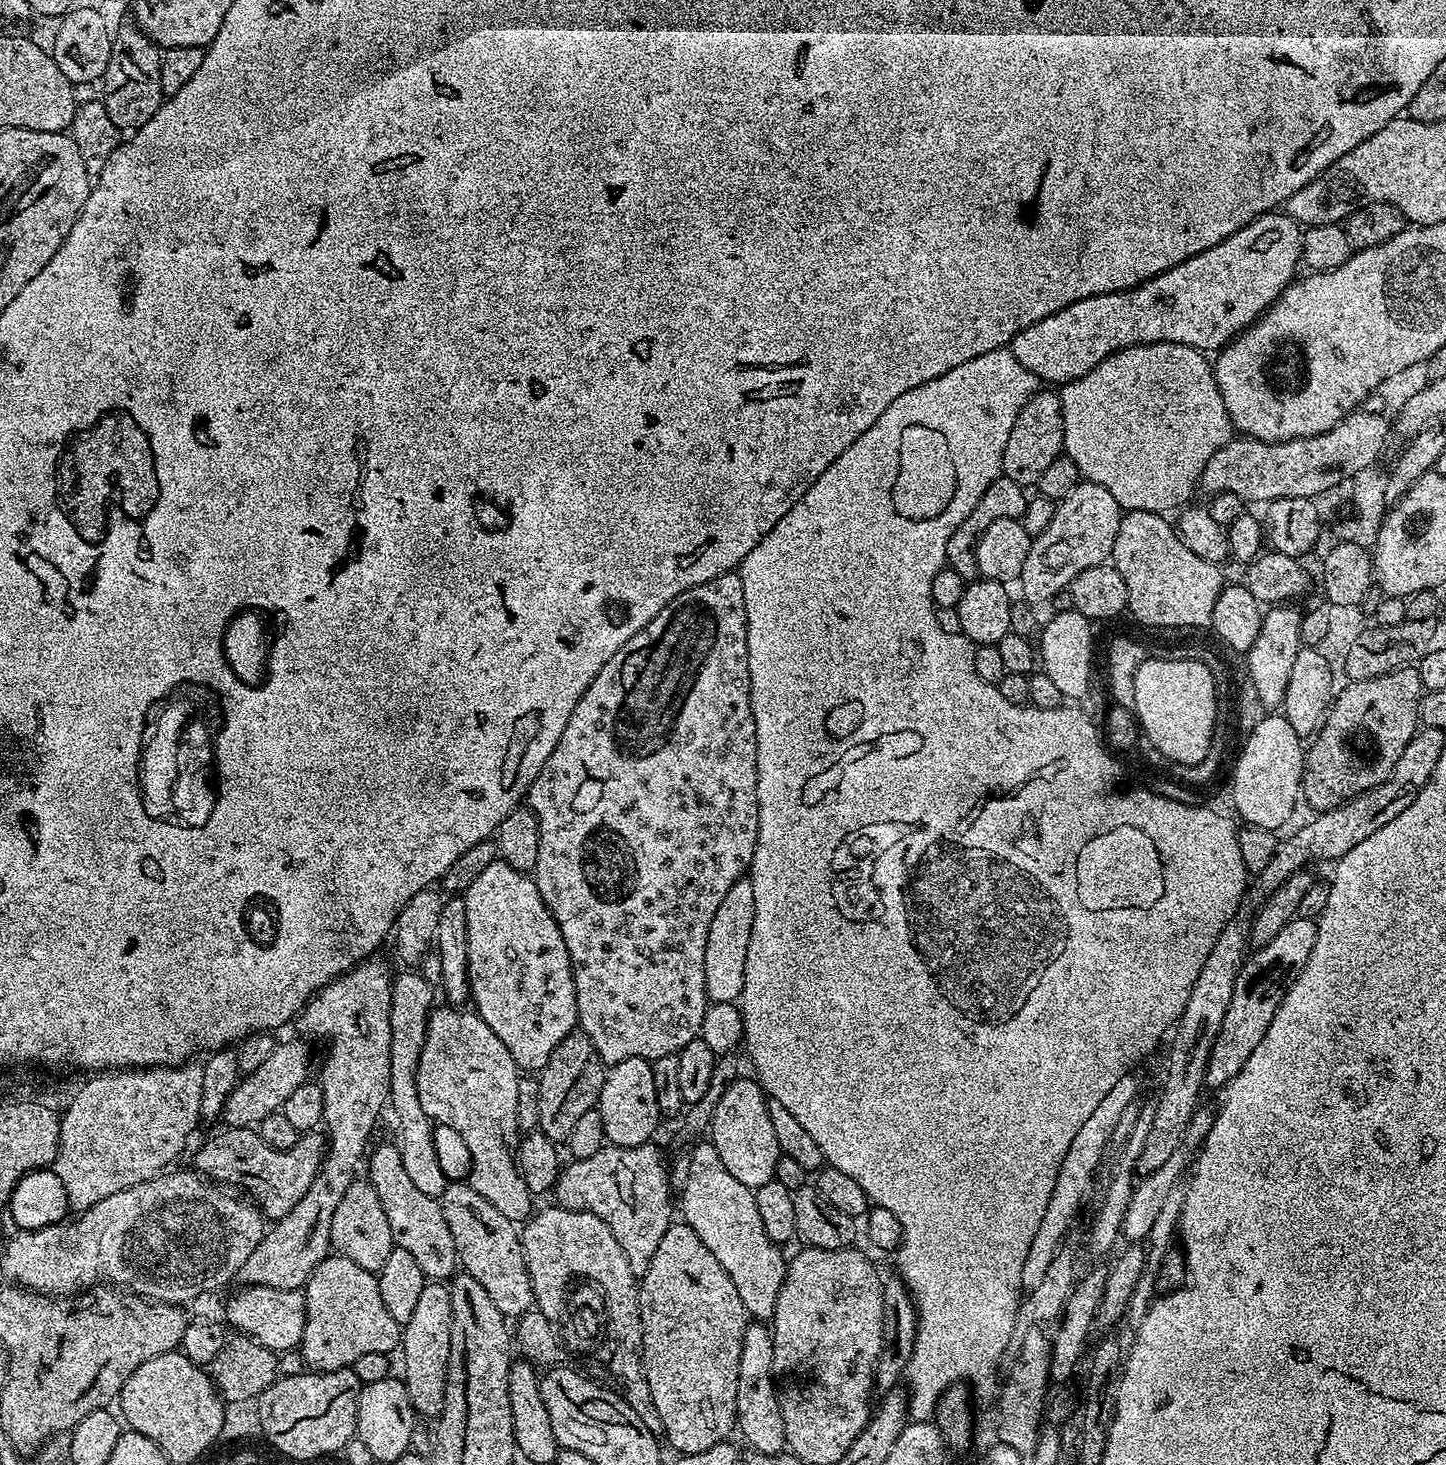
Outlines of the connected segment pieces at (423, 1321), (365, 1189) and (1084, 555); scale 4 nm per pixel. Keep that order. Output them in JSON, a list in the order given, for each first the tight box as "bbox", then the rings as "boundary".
[{"bbox":[399,1282,452,1417],"boundary":[[[444,1282],[425,1283],[418,1298],[418,1307],[414,1314],[402,1325],[402,1339],[399,1351],[404,1351],[404,1373],[402,1379],[410,1394],[412,1409],[421,1417],[439,1417],[444,1405],[446,1374],[450,1362],[450,1326],[452,1325],[452,1307],[450,1306],[449,1285]]]},{"bbox":[330,1179,394,1273],"boundary":[[[367,1179],[353,1180],[350,1190],[346,1190],[342,1202],[338,1202],[338,1210],[334,1210],[334,1218],[330,1222],[330,1238],[332,1248],[339,1255],[350,1258],[350,1262],[362,1266],[362,1270],[379,1273],[380,1268],[386,1266],[386,1258],[390,1258],[394,1247],[390,1234],[390,1222],[386,1222],[386,1210],[382,1210],[382,1202],[378,1202],[378,1190],[374,1190],[374,1186],[368,1183]]]},{"bbox":[1018,480,1121,604],"boundary":[[[1085,480],[1076,484],[1074,490],[1057,503],[1053,521],[1042,534],[1033,537],[1018,581],[1021,597],[1031,604],[1049,603],[1054,594],[1065,591],[1082,570],[1107,563],[1121,515],[1120,504],[1104,486]]]}]

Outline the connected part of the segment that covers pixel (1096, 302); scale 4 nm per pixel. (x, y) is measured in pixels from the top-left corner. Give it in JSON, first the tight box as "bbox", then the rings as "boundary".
{"bbox":[1011,211,1302,386],"boundary":[[[1283,211],[1263,212],[1218,242],[1218,246],[1210,246],[1210,250],[1202,250],[1196,256],[1186,258],[1178,266],[1158,273],[1137,288],[1082,298],[1042,318],[1042,322],[1026,326],[1011,342],[1014,358],[1018,358],[1018,362],[1022,362],[1022,366],[1026,366],[1026,370],[1030,370],[1030,374],[1037,376],[1041,382],[1048,383],[1049,380],[1056,384],[1052,386],[1063,386],[1097,368],[1107,356],[1135,344],[1184,344],[1205,354],[1215,353],[1253,324],[1292,283],[1297,275],[1296,267],[1299,269],[1302,264],[1301,235],[1301,225]]]}

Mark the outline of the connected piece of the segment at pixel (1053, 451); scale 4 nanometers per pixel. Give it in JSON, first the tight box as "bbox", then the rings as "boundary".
{"bbox":[1000,391,1064,486],"boundary":[[[1055,391],[1035,392],[1014,418],[1014,430],[1006,438],[1006,450],[1002,454],[1000,467],[1003,475],[1025,486],[1039,485],[1046,466],[1054,462],[1064,451],[1064,415],[1059,395]]]}

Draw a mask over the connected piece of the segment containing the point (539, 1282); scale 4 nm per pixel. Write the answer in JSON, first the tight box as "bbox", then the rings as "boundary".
{"bbox":[520,1207,658,1420],"boundary":[[[551,1207],[541,1212],[539,1209],[520,1232],[520,1245],[524,1251],[526,1270],[530,1274],[535,1311],[548,1320],[557,1319],[558,1315],[552,1311],[552,1276],[556,1276],[556,1281],[564,1280],[564,1268],[571,1269],[572,1277],[585,1276],[588,1279],[585,1281],[595,1285],[603,1295],[607,1327],[612,1327],[610,1350],[616,1353],[616,1371],[610,1374],[611,1379],[620,1383],[619,1391],[630,1410],[634,1410],[634,1414],[638,1414],[642,1420],[652,1420],[658,1410],[654,1410],[654,1394],[650,1394],[644,1373],[644,1358],[640,1350],[640,1294],[637,1277],[630,1270],[630,1262],[622,1246],[618,1246],[618,1238],[614,1238],[612,1228],[606,1226],[602,1218],[593,1212],[571,1212],[569,1208]]]}

